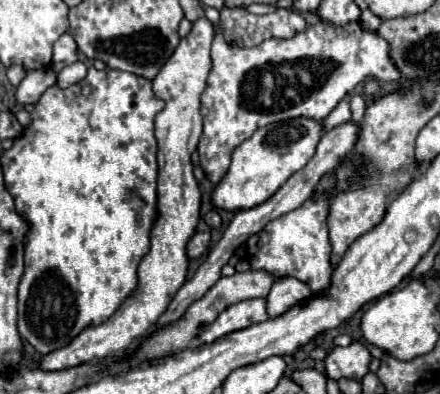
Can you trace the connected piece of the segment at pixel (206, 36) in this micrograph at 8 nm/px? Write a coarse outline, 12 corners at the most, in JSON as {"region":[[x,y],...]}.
{"region":[[193,22],[153,80],[165,100],[157,222],[137,290],[41,356],[65,370],[131,348],[187,276],[201,192],[191,154],[213,24]]}

